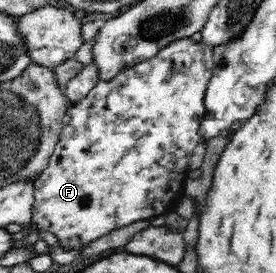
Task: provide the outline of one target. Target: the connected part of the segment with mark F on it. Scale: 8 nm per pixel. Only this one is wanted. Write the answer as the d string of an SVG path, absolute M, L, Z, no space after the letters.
M191 37L179 38L155 54L149 60L135 64L117 75L113 82L98 82L96 86L77 103L72 104L63 120L63 128L59 134L57 145L53 155L47 162L47 168L34 180L34 196L32 209L32 222L39 230L51 233L57 237L57 244L61 248L69 250L81 250L83 247L121 226L128 226L139 221L153 220L167 216L176 211L177 206L185 195L184 186L188 179L189 162L193 151L202 140L200 126L203 123L206 107L205 96L208 84L212 78L214 66L213 51L205 42L195 42Z

